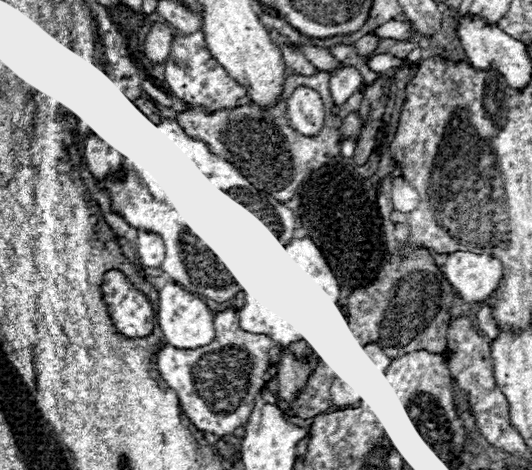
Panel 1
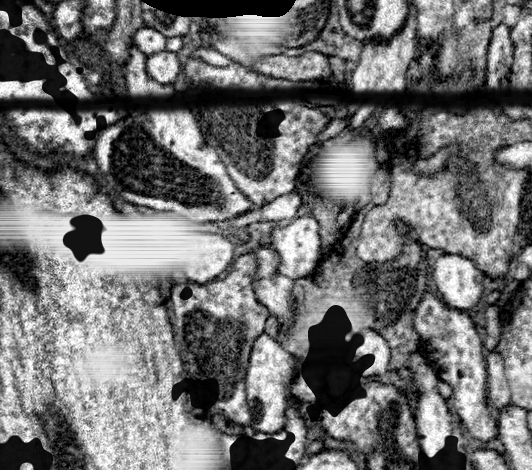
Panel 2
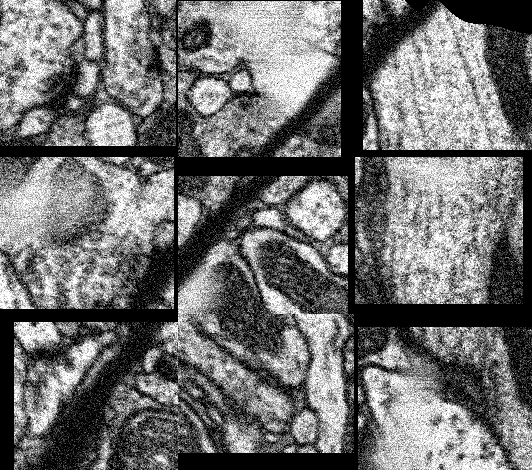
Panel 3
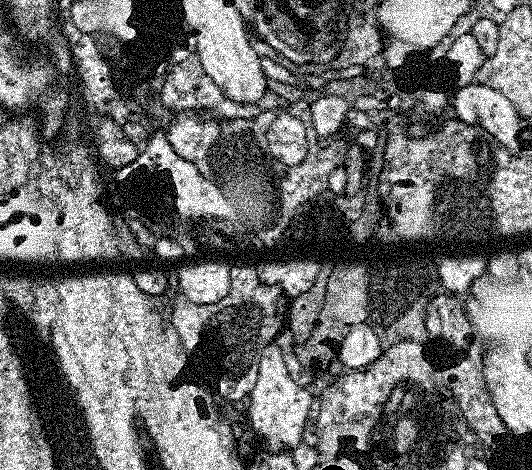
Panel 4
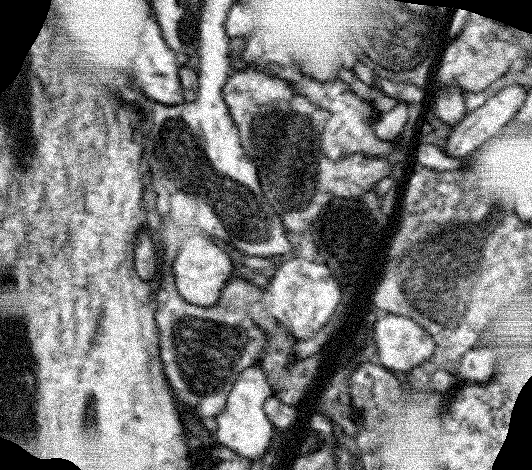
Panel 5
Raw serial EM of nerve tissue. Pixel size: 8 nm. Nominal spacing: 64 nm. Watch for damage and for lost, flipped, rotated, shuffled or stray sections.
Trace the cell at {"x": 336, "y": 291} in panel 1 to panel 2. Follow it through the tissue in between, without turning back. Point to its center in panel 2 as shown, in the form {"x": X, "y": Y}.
{"x": 298, "y": 244}

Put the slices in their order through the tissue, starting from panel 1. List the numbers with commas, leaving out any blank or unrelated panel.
1, 4, 5, 3, 2

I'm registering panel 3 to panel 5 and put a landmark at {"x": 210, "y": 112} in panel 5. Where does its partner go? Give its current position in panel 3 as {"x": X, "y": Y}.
{"x": 323, "y": 325}

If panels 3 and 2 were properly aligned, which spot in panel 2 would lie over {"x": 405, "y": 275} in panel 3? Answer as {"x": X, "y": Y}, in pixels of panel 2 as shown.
{"x": 94, "y": 202}

